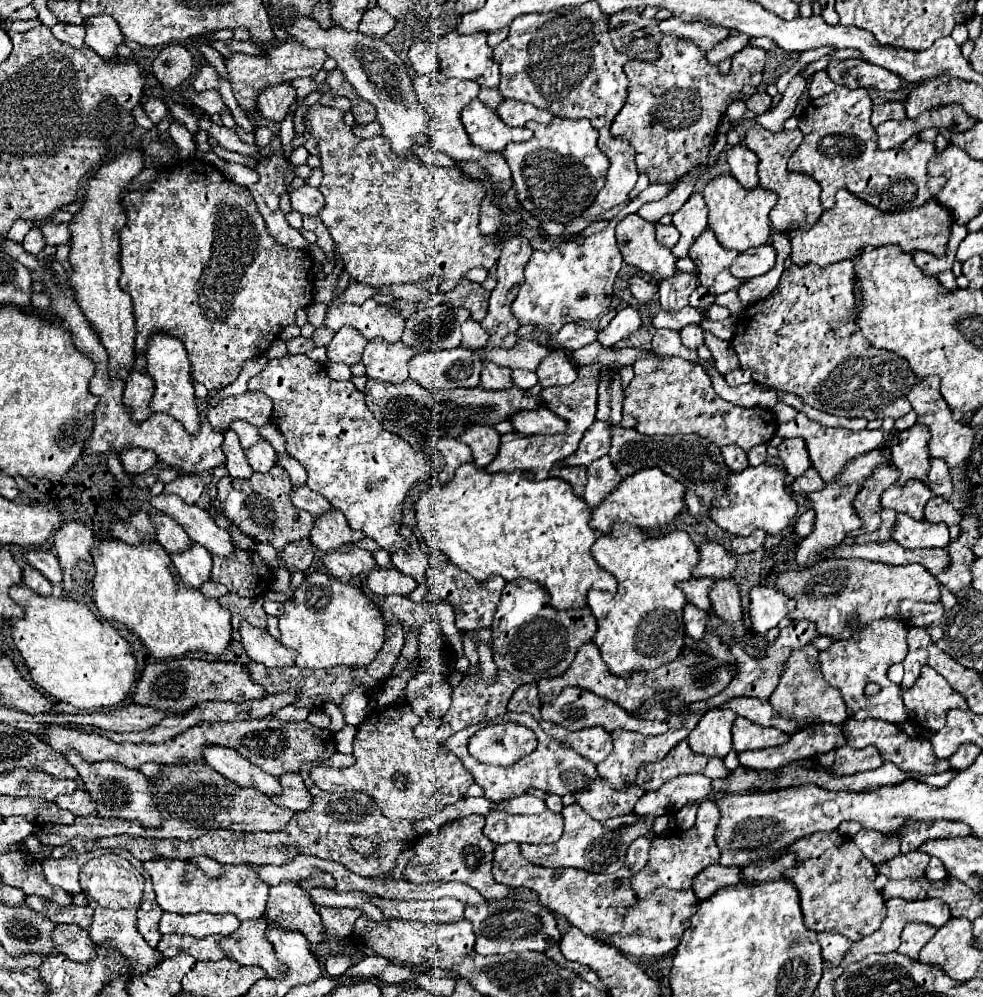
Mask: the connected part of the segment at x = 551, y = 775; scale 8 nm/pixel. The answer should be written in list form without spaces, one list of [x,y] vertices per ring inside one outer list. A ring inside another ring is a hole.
[[[506,713],[506,715],[500,715],[496,719],[490,719],[490,721],[482,721],[478,725],[472,725],[464,731],[458,731],[456,735],[452,735],[444,747],[448,751],[452,751],[454,755],[458,755],[464,763],[464,767],[470,771],[470,775],[474,777],[474,783],[478,783],[482,789],[484,789],[484,795],[492,801],[504,801],[504,799],[514,799],[518,795],[524,795],[528,793],[528,789],[542,789],[544,793],[554,793],[554,795],[566,795],[566,793],[572,793],[576,797],[576,803],[590,815],[594,817],[596,821],[602,821],[602,819],[610,819],[610,817],[618,817],[618,815],[628,815],[632,813],[632,807],[636,805],[636,801],[644,795],[644,789],[640,789],[638,785],[634,787],[628,787],[628,791],[616,791],[612,787],[608,787],[608,783],[604,783],[604,779],[600,779],[596,775],[596,765],[580,755],[576,755],[576,751],[572,751],[570,747],[562,747],[558,741],[554,741],[552,737],[544,735],[544,731],[540,729],[538,721],[524,713]],[[506,721],[516,721],[528,729],[532,729],[536,733],[536,739],[538,739],[538,747],[526,755],[522,761],[510,765],[510,767],[496,767],[496,765],[482,765],[482,763],[476,763],[476,759],[472,759],[468,755],[468,739],[478,731],[478,729],[484,729],[484,727],[492,727],[492,725],[500,725],[500,723],[506,723]]]

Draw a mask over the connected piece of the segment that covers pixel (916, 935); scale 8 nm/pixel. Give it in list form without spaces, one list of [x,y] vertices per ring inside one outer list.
[[[908,923],[902,931],[902,945],[898,947],[898,953],[916,961],[920,949],[936,935],[936,931],[938,929],[928,923]]]

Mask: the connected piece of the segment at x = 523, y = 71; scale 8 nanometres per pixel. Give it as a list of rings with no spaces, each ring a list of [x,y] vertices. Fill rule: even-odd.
[[[584,3],[574,9],[550,11],[544,15],[518,15],[512,21],[508,37],[498,47],[494,47],[494,61],[500,65],[500,73],[502,73],[500,87],[498,87],[502,97],[536,105],[540,109],[550,111],[556,117],[570,117],[570,119],[586,117],[592,123],[592,127],[598,129],[598,133],[600,133],[598,147],[610,159],[610,169],[606,175],[606,185],[596,195],[596,201],[582,213],[584,219],[598,217],[604,211],[612,209],[614,205],[628,201],[628,195],[634,189],[636,179],[638,179],[638,171],[636,171],[636,163],[634,163],[634,147],[628,141],[614,139],[610,135],[612,119],[618,115],[618,111],[626,103],[628,79],[626,79],[626,73],[622,71],[622,67],[628,61],[628,57],[614,49],[608,31],[592,31],[592,29],[608,29],[606,21],[608,21],[608,17],[600,11],[600,7],[596,7],[596,3]]]

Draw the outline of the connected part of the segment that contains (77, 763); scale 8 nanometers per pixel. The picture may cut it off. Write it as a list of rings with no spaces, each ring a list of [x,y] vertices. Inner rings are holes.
[[[68,753],[68,763],[76,767],[84,783],[84,789],[92,795],[92,801],[96,803],[96,811],[100,817],[128,819],[128,821],[138,821],[144,827],[160,827],[160,811],[156,807],[156,787],[148,781],[144,773],[112,761],[84,763],[76,753]]]

